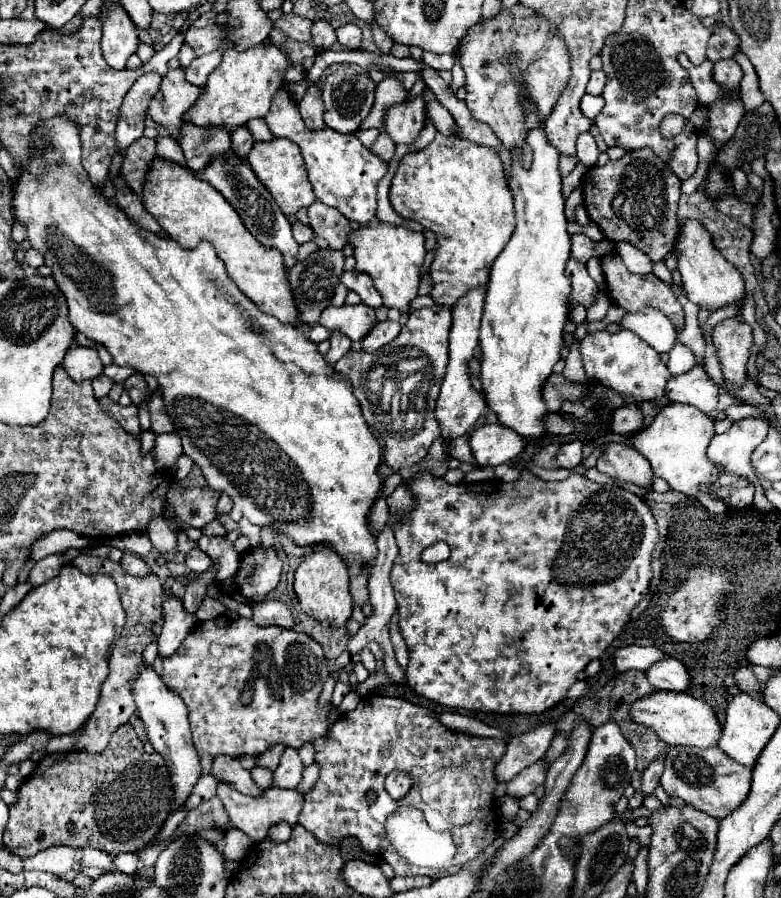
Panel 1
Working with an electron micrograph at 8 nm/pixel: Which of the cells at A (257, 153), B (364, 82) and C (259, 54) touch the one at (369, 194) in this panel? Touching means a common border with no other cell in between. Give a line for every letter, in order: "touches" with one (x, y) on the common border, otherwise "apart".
A: touches (303, 162)
B: touches (340, 132)
C: touches (271, 101)

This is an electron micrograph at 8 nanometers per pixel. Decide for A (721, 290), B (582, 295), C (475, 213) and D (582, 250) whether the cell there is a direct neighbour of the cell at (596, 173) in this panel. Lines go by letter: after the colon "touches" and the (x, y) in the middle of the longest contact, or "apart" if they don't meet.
A: touches (676, 238)
B: apart
C: apart
D: touches (610, 240)

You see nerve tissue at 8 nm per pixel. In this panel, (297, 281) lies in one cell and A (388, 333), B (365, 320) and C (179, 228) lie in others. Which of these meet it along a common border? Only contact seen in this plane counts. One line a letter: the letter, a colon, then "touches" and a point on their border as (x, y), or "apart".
A: apart
B: touches (321, 313)
C: touches (292, 297)

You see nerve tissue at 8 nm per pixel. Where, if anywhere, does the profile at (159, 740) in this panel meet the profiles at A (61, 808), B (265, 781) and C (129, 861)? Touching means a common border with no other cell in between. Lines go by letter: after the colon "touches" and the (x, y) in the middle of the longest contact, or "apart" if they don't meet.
A: touches (161, 756)
B: apart
C: apart

